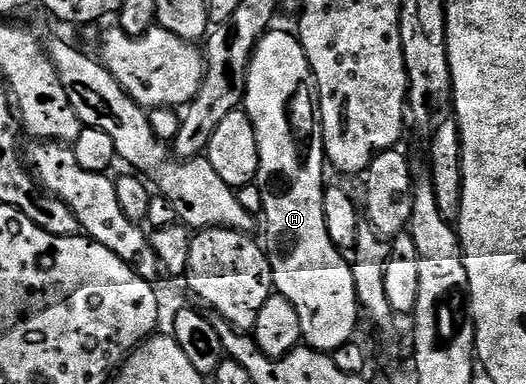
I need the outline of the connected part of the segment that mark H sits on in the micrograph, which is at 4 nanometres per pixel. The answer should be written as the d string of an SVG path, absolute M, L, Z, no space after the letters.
M269 30L260 38L255 47L255 53L249 66L247 75L247 92L243 96L242 107L245 109L248 118L253 122L253 130L257 134L257 150L259 151L259 174L257 183L261 190L261 202L263 203L262 223L267 223L267 236L271 239L271 248L269 247L269 259L271 262L271 283L274 291L278 295L289 298L293 302L293 310L297 310L297 318L301 318L302 343L306 347L317 350L318 352L332 353L336 352L341 346L352 343L356 339L355 327L361 320L361 309L359 307L359 295L357 286L353 286L353 270L351 269L351 260L348 259L340 248L333 246L329 238L329 230L325 230L325 202L323 201L323 164L325 168L325 153L323 150L323 126L319 123L319 88L315 85L313 70L309 66L309 58L305 58L305 50L301 46L298 35L287 32L275 32Z

